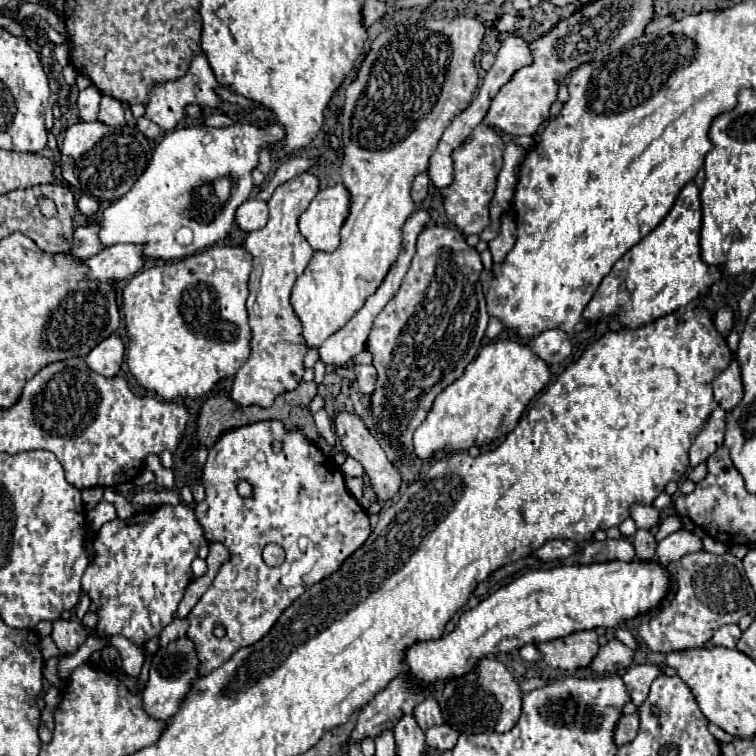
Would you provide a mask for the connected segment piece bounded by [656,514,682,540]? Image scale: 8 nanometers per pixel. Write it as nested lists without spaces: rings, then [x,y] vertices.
[[[666,516],[662,522],[660,522],[660,526],[658,526],[658,532],[656,532],[656,538],[658,540],[662,540],[662,538],[666,538],[668,534],[672,534],[672,532],[676,532],[678,528],[682,528],[682,520],[680,520],[680,516]]]

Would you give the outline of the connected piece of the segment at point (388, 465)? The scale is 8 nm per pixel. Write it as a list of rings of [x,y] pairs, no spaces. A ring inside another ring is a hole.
[[[336,410],[332,420],[334,420],[334,426],[336,426],[336,436],[340,438],[340,444],[342,444],[342,450],[346,452],[346,456],[352,454],[352,458],[358,460],[364,466],[364,470],[370,476],[370,484],[372,484],[376,496],[380,500],[390,500],[398,492],[398,488],[400,488],[400,474],[392,466],[392,462],[386,458],[380,442],[370,434],[370,430],[362,422],[362,418],[352,414],[352,412],[348,412],[348,410],[340,410],[340,412]]]

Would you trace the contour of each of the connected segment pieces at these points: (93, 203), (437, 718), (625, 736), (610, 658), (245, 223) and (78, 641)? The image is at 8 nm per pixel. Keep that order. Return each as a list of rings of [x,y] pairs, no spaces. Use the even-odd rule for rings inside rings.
[[[84,194],[84,196],[80,196],[80,200],[78,200],[78,210],[80,210],[82,214],[86,214],[86,216],[94,216],[94,214],[100,210],[100,202],[98,202],[94,196]]]
[[[428,696],[422,704],[418,704],[418,708],[414,708],[414,716],[416,716],[416,722],[422,730],[442,724],[442,714],[440,714],[438,702],[432,696]]]
[[[634,712],[634,714],[622,714],[620,716],[620,720],[618,720],[616,728],[614,728],[614,742],[616,742],[618,748],[624,746],[624,744],[628,744],[628,742],[632,742],[636,738],[638,724],[640,724],[638,720],[640,720],[638,712]]]
[[[610,640],[606,646],[598,650],[594,660],[590,662],[590,672],[594,674],[622,674],[632,664],[634,652],[624,646],[620,640]]]
[[[248,198],[236,210],[236,224],[244,232],[252,232],[252,230],[262,228],[266,224],[266,220],[268,220],[268,206],[262,200]]]
[[[58,618],[54,622],[52,638],[54,638],[56,646],[60,648],[62,656],[68,656],[68,654],[74,654],[78,650],[78,646],[84,644],[84,640],[88,638],[88,632],[86,632],[84,624],[78,620]]]

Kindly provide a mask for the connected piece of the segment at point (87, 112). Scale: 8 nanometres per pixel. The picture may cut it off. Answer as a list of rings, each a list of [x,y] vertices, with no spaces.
[[[90,86],[90,88],[86,88],[86,90],[82,90],[82,92],[78,94],[76,106],[78,106],[80,118],[82,118],[84,122],[94,122],[94,120],[96,120],[100,98],[102,98],[102,94],[100,94],[94,86]]]

